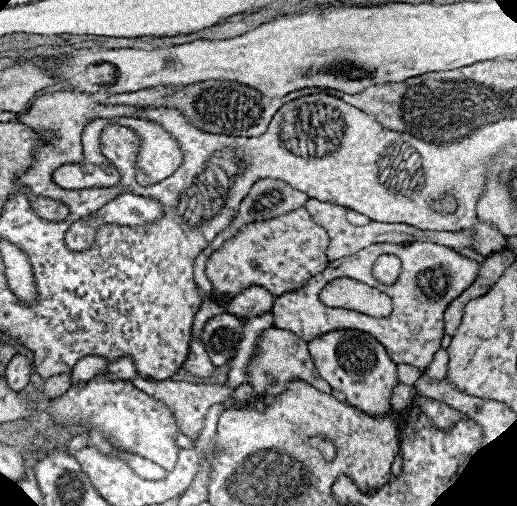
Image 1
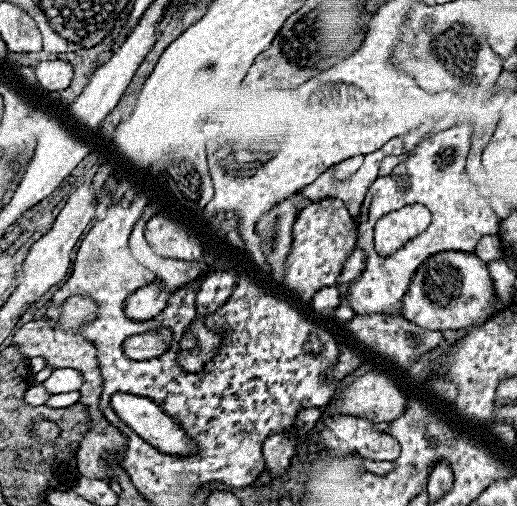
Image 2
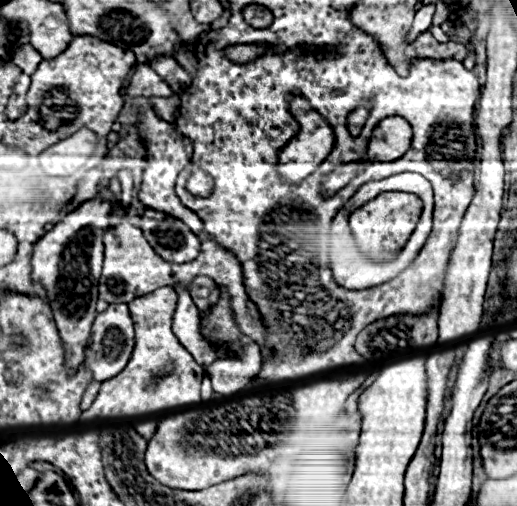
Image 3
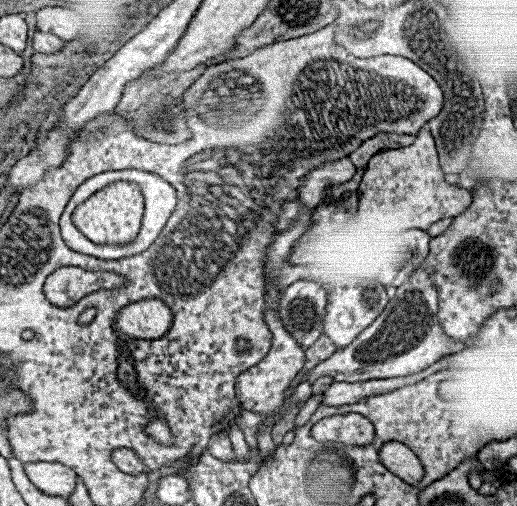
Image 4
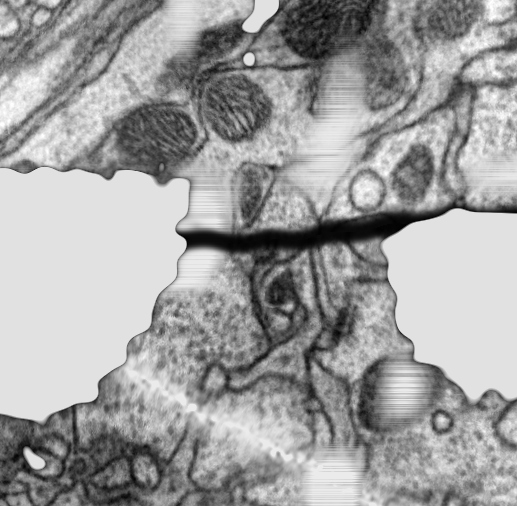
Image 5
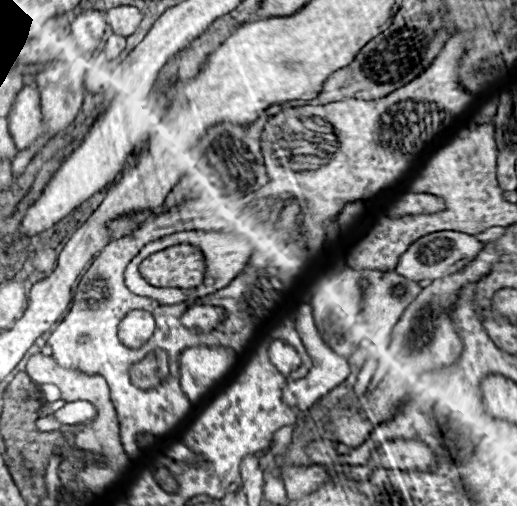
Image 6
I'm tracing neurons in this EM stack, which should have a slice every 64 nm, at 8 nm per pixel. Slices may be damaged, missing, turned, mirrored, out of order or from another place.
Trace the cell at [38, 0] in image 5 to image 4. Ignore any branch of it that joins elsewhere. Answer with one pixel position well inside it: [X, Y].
[66, 23]

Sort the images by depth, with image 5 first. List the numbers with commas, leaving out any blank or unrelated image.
5, 1, 2, 6, 3, 4

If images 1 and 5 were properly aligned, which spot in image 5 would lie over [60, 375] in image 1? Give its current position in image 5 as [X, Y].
[181, 445]

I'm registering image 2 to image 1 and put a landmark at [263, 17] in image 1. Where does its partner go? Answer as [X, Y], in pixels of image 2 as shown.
[123, 100]

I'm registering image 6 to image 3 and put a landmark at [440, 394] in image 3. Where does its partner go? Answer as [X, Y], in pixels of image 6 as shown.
[212, 34]

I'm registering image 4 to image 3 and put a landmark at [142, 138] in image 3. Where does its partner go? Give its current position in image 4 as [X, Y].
[275, 409]

